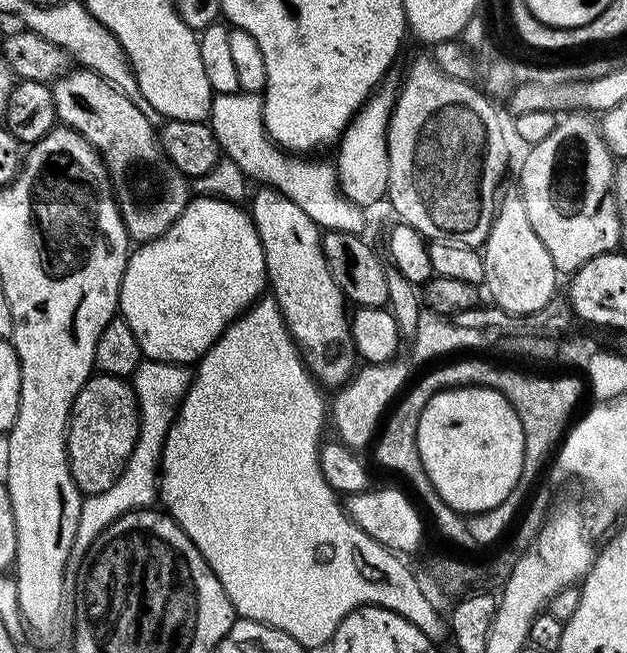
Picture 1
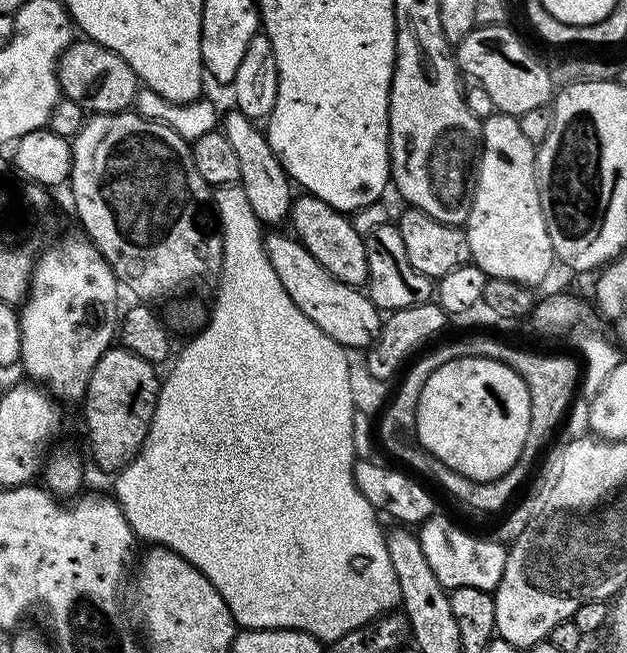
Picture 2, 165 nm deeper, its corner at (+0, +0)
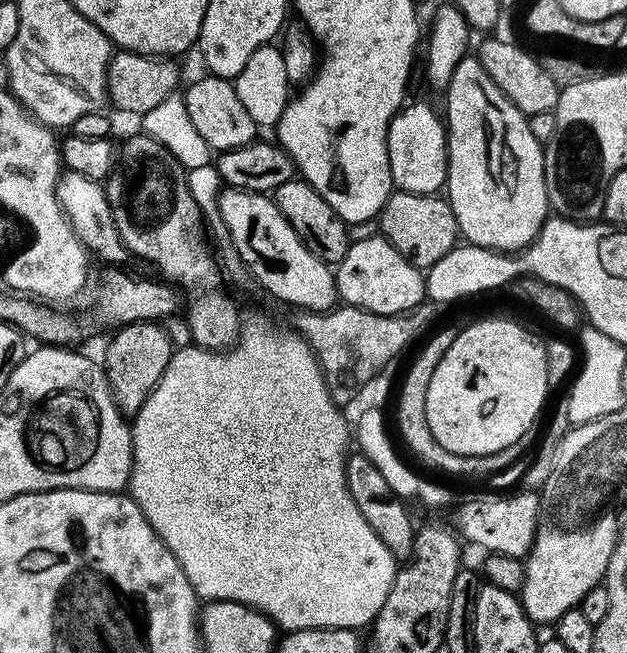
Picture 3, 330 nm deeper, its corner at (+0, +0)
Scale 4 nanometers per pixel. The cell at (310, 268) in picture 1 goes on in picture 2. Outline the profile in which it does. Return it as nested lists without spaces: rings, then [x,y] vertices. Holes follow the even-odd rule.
[[[229,110],[225,116],[223,113],[222,131],[226,142],[230,142],[234,154],[238,158],[238,170],[240,171],[238,183],[242,186],[242,190],[246,190],[246,198],[250,202],[254,214],[258,214],[261,225],[280,226],[283,220],[285,223],[292,210],[294,184],[288,171],[282,166],[282,162],[274,154],[261,125],[246,114]]]

